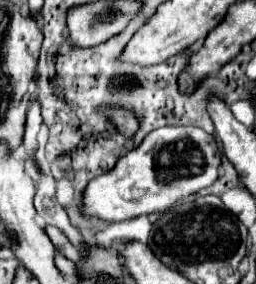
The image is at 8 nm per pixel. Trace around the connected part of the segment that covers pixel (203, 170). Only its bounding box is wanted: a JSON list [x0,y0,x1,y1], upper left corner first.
[83,126,221,222]

